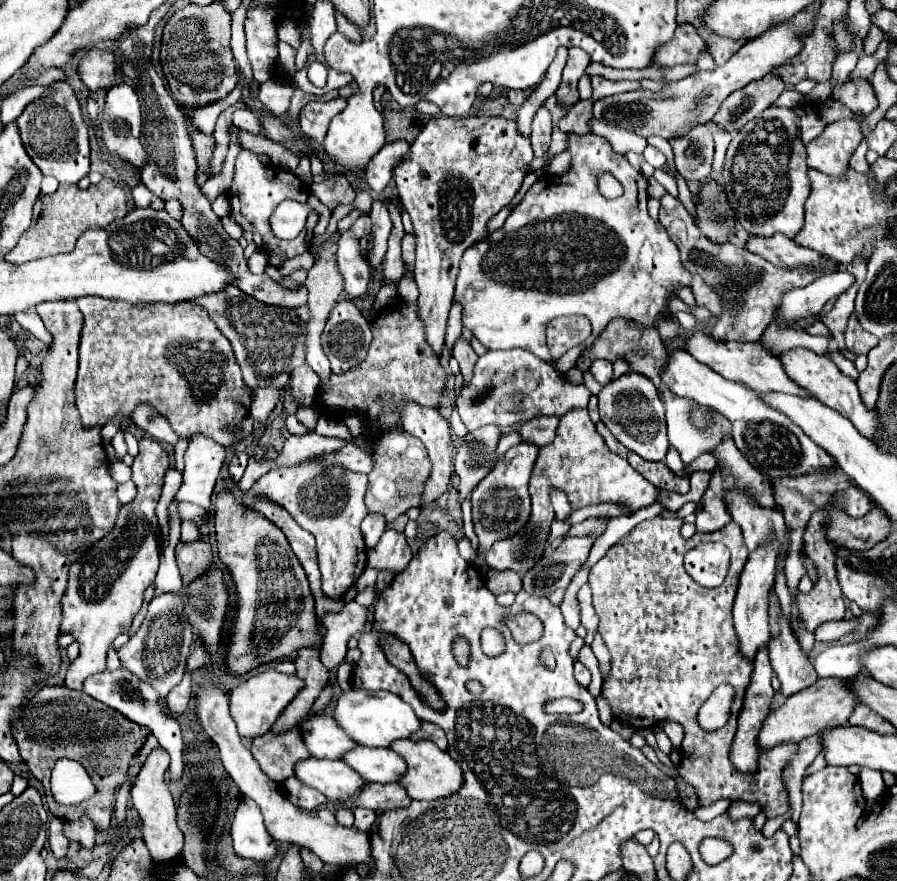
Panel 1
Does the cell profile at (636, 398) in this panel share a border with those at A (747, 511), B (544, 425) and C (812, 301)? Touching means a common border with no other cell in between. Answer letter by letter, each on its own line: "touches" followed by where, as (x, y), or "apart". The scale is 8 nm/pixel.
A: apart
B: apart
C: apart

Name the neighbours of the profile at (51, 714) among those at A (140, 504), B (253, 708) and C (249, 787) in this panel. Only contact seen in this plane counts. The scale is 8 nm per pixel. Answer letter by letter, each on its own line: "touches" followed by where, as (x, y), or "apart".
A: touches (71, 688)
B: apart
C: apart

